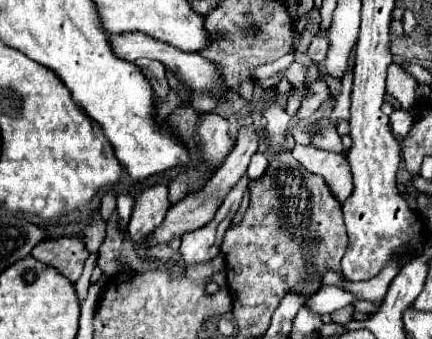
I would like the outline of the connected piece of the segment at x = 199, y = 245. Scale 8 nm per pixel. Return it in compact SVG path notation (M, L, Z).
M245 175L241 179L241 185L237 185L237 189L231 189L229 197L225 197L223 205L219 207L215 217L205 227L195 229L191 233L185 233L181 237L179 255L185 265L199 265L199 263L207 263L209 259L217 257L223 235L225 235L227 227L231 225L235 211L239 209L239 203L241 203L241 197L247 189L247 183L249 183L249 179Z

